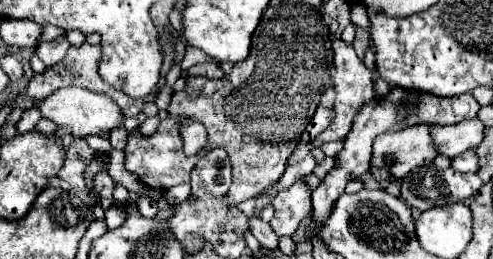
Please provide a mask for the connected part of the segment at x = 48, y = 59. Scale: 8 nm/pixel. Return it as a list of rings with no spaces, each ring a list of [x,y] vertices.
[[[60,36],[60,38],[56,38],[56,40],[50,40],[50,42],[42,42],[42,44],[38,44],[36,54],[40,56],[40,60],[44,62],[44,66],[48,68],[48,66],[58,64],[58,62],[66,56],[68,48],[70,48],[70,42],[68,42],[64,36]]]

